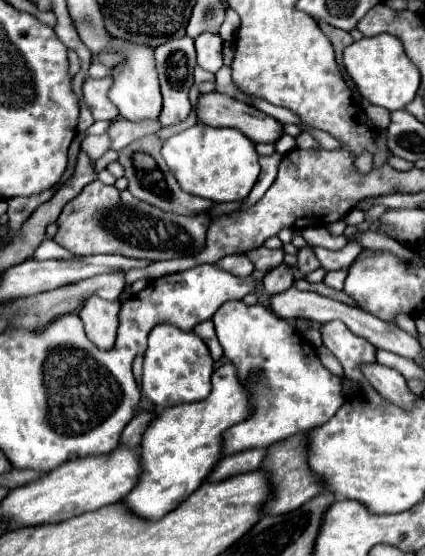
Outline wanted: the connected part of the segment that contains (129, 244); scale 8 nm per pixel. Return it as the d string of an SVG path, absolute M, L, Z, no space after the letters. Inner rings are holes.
M96 180L64 206L54 242L70 250L74 256L122 254L128 258L170 260L198 254L204 248L208 226L210 214L180 216L164 212L156 206L148 206L148 202L132 198L128 190L118 190L116 186L106 186Z

